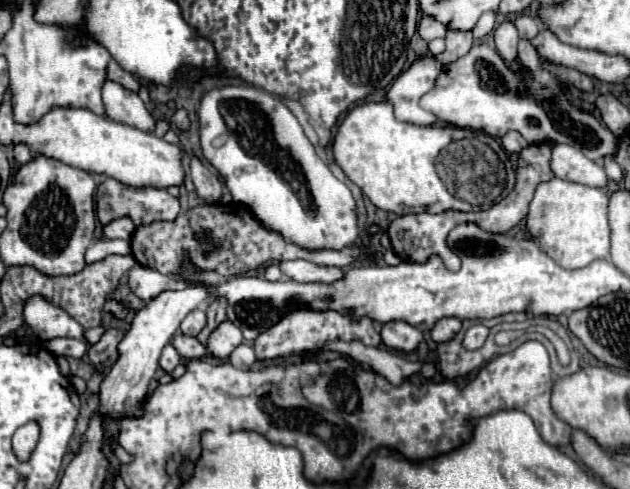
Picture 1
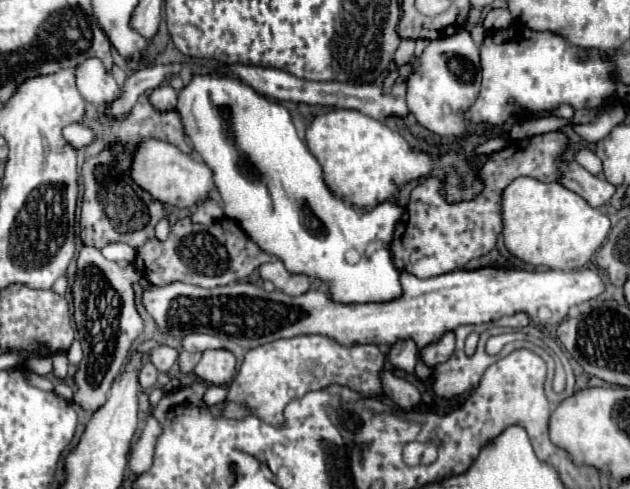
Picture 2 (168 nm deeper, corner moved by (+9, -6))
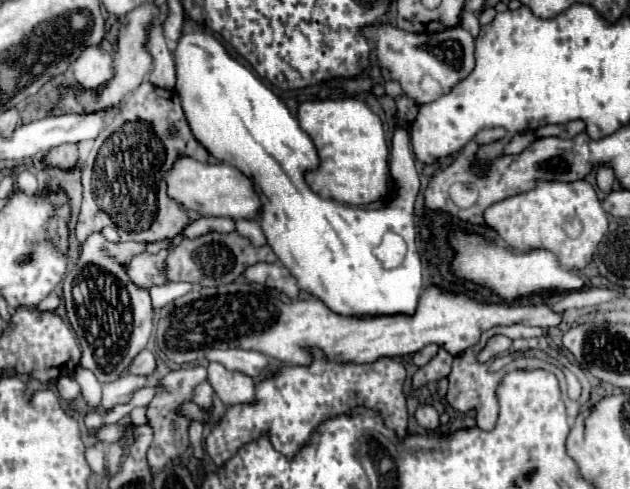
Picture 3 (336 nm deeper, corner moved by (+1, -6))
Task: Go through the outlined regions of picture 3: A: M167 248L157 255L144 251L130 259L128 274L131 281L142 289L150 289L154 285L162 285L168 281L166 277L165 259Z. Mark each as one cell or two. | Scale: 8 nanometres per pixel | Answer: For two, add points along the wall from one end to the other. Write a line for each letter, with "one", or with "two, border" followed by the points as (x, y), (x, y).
A: one

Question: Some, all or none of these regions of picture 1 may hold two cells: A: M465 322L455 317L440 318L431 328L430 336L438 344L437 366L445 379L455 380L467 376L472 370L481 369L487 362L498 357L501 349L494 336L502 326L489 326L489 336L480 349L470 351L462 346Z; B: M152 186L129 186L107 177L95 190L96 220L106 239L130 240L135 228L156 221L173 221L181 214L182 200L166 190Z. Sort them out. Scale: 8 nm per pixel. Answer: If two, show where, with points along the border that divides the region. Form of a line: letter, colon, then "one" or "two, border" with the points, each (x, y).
A: two, border (463, 328), (450, 339), (437, 343)
B: two, border (101, 226), (121, 215), (127, 215), (137, 226)

